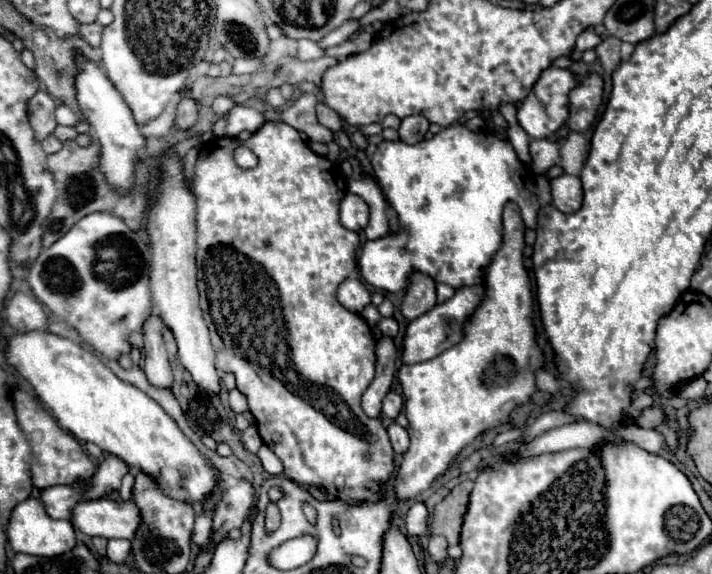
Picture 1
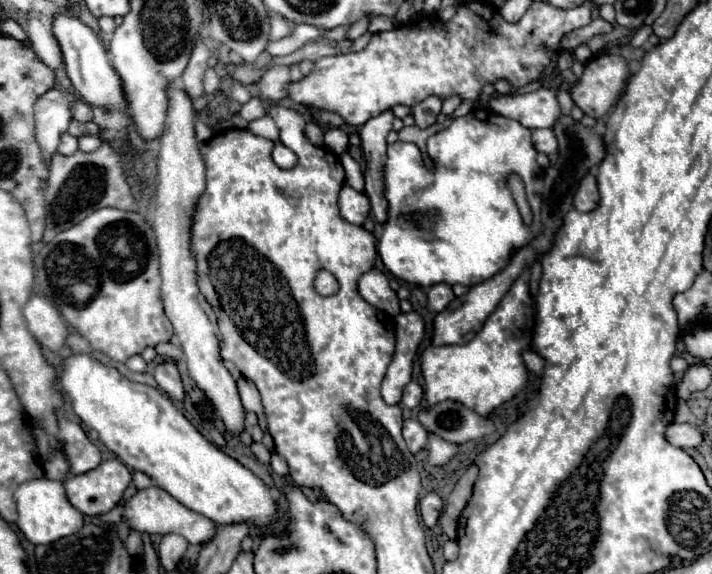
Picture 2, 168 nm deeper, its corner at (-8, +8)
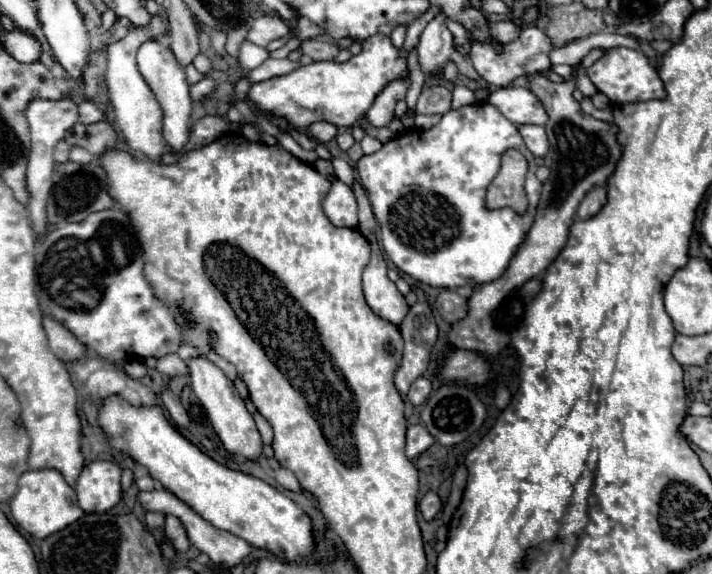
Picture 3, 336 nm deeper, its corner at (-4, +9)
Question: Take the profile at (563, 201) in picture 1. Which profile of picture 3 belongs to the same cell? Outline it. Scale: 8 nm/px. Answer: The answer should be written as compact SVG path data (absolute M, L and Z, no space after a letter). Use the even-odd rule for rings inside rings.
M593 187L593 189L583 197L583 201L579 203L577 215L579 215L581 219L587 219L587 217L595 215L595 213L605 205L605 201L607 201L607 191L605 191L605 187Z

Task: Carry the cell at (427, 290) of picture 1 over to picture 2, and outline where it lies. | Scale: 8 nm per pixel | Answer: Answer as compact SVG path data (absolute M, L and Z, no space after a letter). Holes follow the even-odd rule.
M435 284L427 290L427 298L429 298L429 310L433 314L439 314L449 306L449 302L455 298L455 294L449 284Z

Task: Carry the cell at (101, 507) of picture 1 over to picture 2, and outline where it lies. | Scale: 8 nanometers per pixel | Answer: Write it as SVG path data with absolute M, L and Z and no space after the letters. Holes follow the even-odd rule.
M159 486L139 490L133 498L129 498L125 502L123 518L137 532L147 532L147 534L175 532L175 534L185 536L191 544L207 544L207 542L213 540L213 536L217 532L217 524L213 520L209 520L209 518L205 518L205 516L201 516L197 512L191 512L183 504L179 504L173 496L169 496L165 490L161 490Z

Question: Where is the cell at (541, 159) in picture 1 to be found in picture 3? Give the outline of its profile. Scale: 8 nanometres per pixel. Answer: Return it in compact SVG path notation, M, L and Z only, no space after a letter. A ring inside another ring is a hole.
M523 125L523 127L519 127L519 133L523 135L527 149L535 157L543 157L549 151L549 141L547 141L545 127L539 127L539 125Z

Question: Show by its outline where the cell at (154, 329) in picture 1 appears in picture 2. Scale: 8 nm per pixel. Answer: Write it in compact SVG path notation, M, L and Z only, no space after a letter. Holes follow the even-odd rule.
M163 362L155 368L155 382L159 384L159 390L165 392L171 400L183 402L183 382L179 378L177 366L173 362Z

